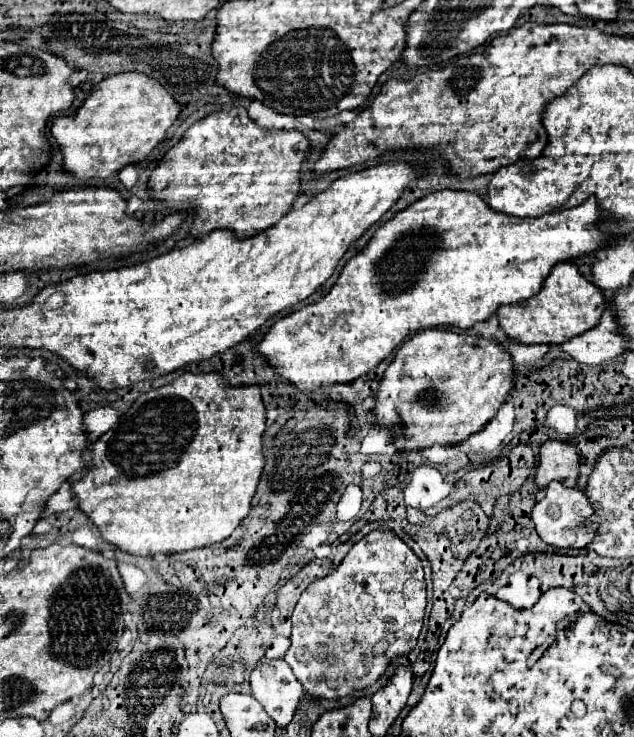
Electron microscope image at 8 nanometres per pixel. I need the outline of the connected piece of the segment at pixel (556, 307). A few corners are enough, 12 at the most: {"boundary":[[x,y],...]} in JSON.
{"boundary":[[573,262],[497,310],[521,344],[563,344],[599,324],[605,294]]}

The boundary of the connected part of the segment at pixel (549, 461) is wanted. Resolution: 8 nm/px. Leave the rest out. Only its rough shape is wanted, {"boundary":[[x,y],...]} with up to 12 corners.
{"boundary":[[561,440],[541,446],[535,486],[559,480],[573,488],[579,474],[575,448]]}

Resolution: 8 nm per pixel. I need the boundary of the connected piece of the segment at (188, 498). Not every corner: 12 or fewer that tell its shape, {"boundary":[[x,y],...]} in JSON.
{"boundary":[[183,372],[73,492],[135,556],[211,546],[265,466],[259,386]]}

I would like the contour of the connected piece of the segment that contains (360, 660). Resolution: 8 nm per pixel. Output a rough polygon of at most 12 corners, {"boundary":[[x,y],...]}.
{"boundary":[[375,528],[311,582],[285,662],[313,698],[375,684],[423,626],[421,560]]}

